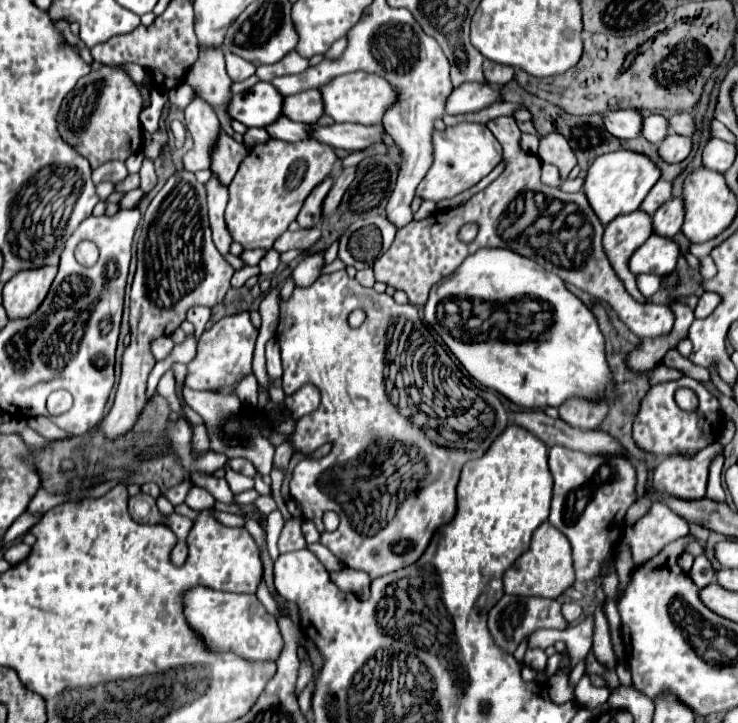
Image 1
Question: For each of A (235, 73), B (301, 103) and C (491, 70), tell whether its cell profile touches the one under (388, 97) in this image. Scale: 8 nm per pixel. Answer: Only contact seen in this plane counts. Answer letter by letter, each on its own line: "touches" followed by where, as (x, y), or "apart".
A: apart
B: touches (322, 100)
C: apart

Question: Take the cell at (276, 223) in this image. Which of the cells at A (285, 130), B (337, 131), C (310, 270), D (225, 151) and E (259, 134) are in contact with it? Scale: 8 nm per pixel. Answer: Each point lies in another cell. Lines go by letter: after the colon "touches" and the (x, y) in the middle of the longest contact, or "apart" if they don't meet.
A: touches (289, 141)
B: touches (324, 143)
C: apart
D: touches (238, 167)
E: touches (259, 143)

